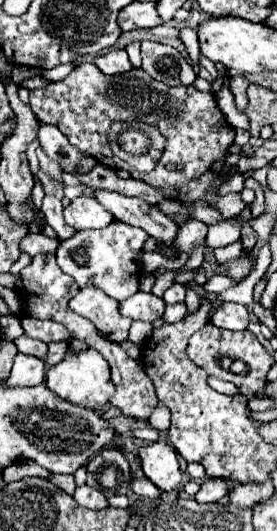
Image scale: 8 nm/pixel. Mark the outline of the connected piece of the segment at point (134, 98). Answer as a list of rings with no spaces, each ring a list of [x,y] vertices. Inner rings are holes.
[[[79,64],[65,80],[31,90],[29,106],[41,122],[55,124],[79,152],[93,156],[109,168],[127,168],[111,152],[111,142],[107,142],[111,124],[145,122],[155,126],[165,138],[165,150],[157,166],[151,174],[141,174],[133,168],[127,170],[133,178],[163,190],[171,200],[179,198],[177,190],[181,184],[189,184],[203,176],[215,160],[225,162],[229,158],[229,148],[235,142],[235,130],[225,124],[227,120],[217,106],[215,94],[199,92],[195,86],[167,86],[147,76],[141,68],[133,68],[119,76],[103,76],[95,64]],[[167,164],[181,164],[183,170],[167,170]]]

